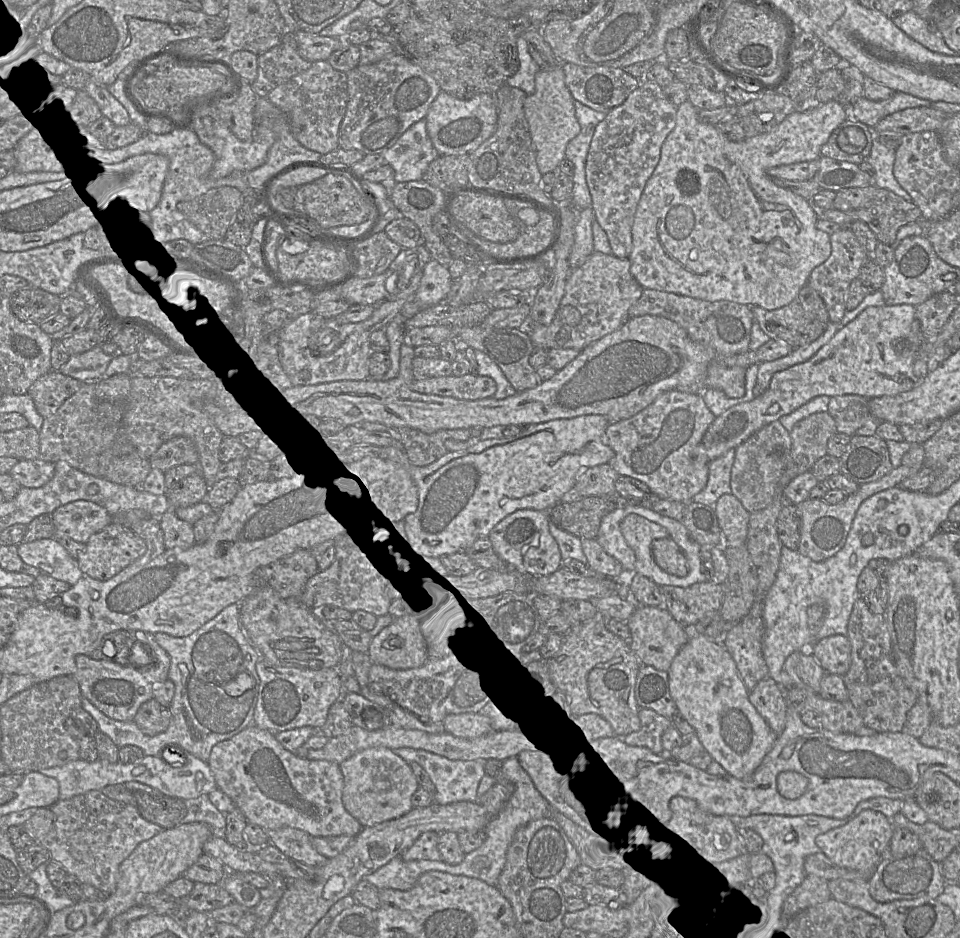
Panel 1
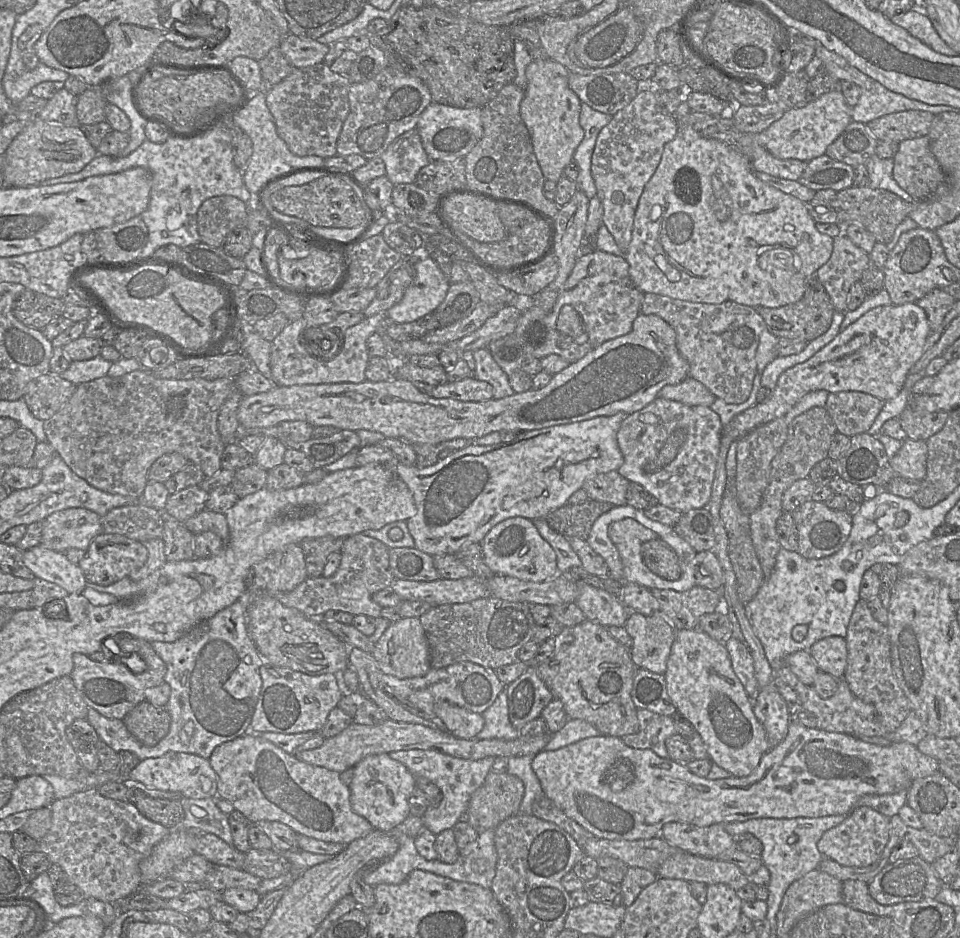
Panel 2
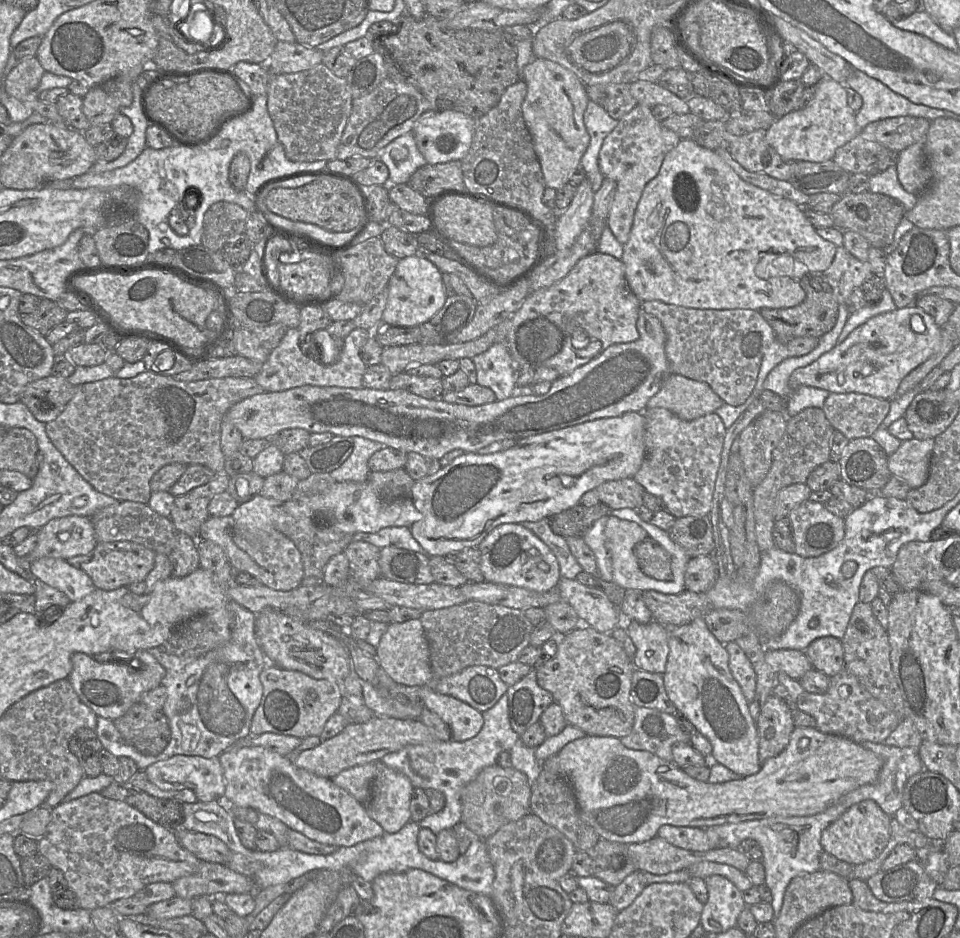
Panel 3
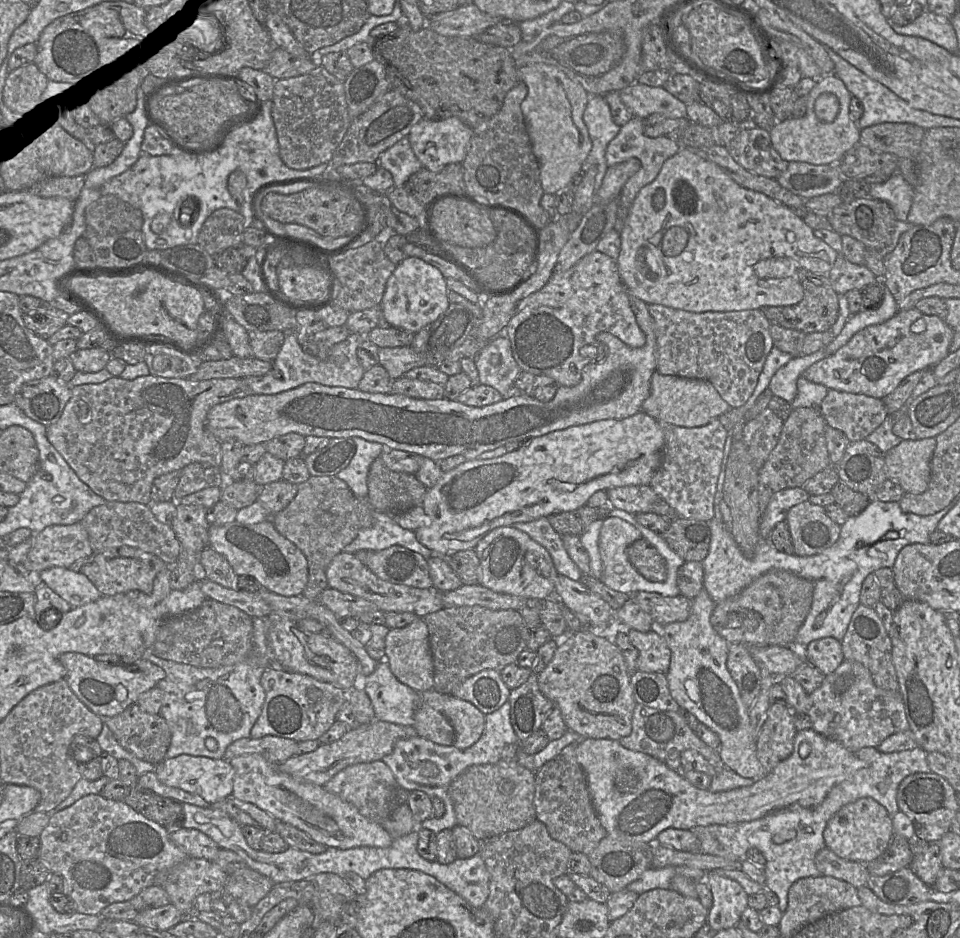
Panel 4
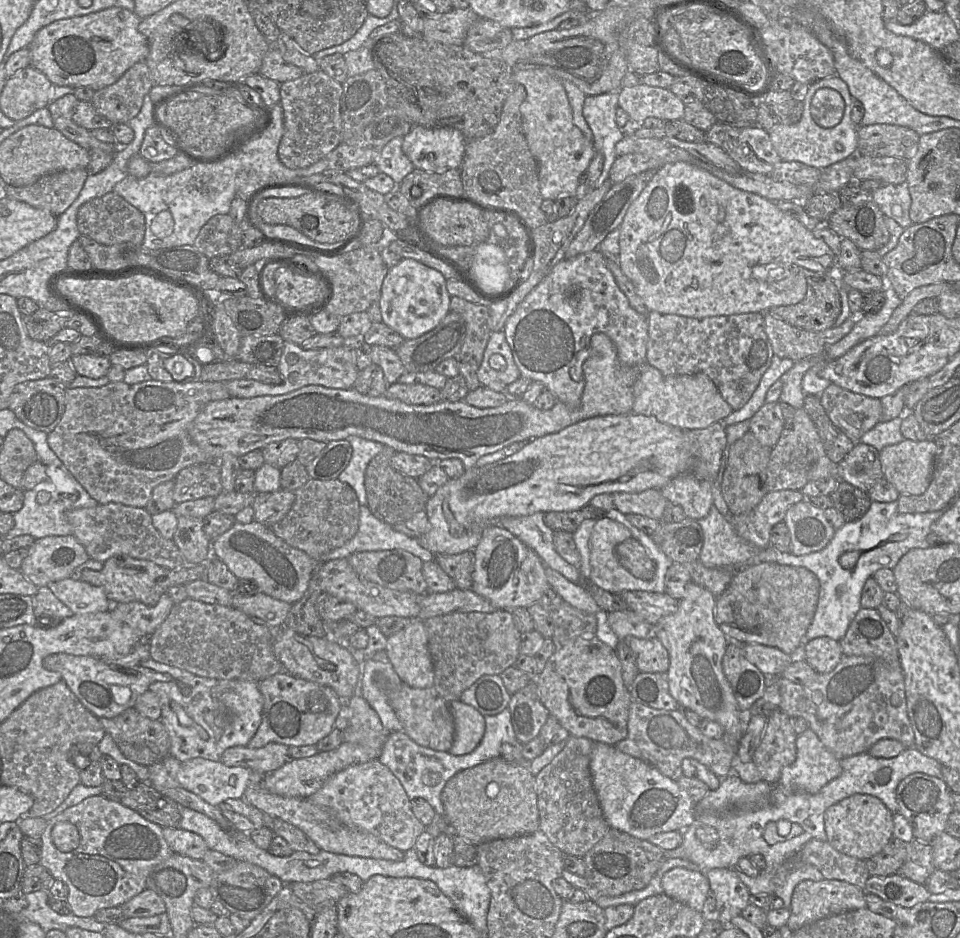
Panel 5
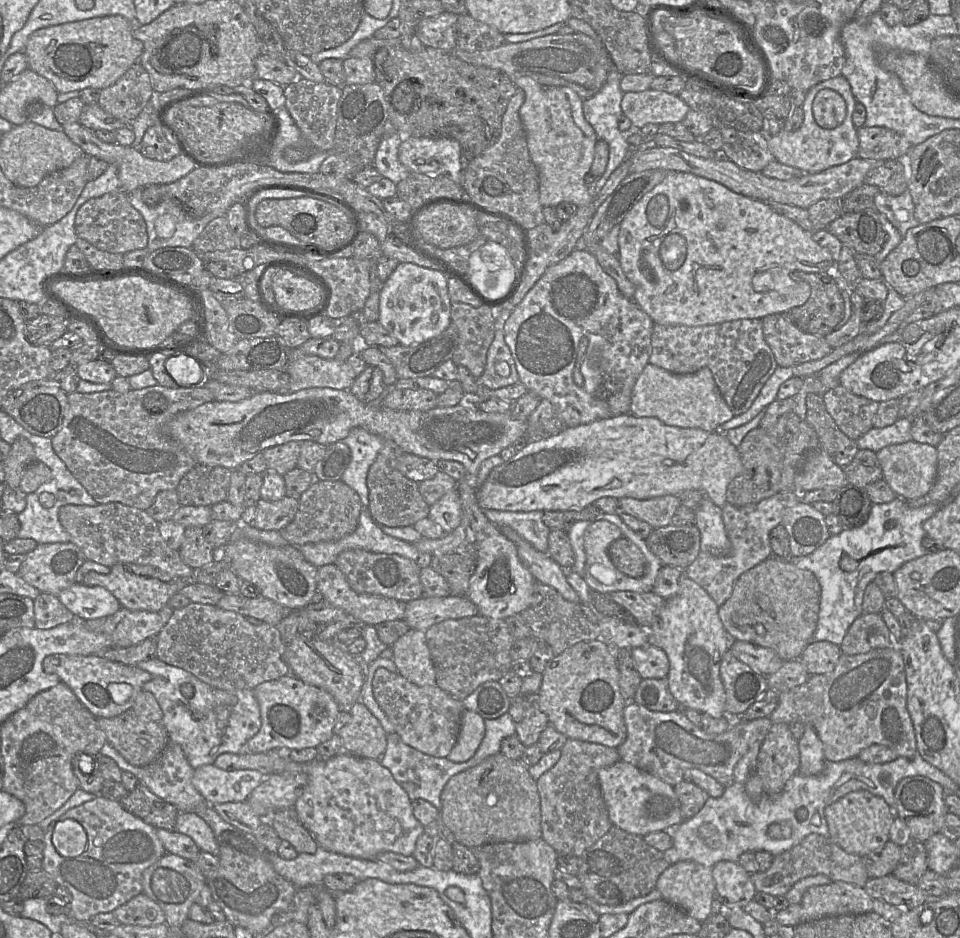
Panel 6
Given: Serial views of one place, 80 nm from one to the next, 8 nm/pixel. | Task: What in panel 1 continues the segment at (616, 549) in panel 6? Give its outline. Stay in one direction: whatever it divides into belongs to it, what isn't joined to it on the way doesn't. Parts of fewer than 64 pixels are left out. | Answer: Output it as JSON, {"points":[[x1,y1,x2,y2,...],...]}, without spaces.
{"points":[[670,538,653,541,651,552,655,563,666,573,686,577,689,569,684,551]]}

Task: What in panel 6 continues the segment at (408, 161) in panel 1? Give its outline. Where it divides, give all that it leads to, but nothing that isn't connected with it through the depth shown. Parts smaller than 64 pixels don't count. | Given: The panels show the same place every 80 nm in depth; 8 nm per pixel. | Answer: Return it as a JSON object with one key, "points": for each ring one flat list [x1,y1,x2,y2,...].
{"points":[[399,133,384,137,376,151,374,167,379,173,395,184,406,179,412,171,403,165,398,158,398,148,404,141,404,137]]}

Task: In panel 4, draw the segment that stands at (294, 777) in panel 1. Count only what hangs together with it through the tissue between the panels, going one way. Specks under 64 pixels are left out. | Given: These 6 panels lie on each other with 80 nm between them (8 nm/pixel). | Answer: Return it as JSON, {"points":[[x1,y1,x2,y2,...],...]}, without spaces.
{"points":[[260,754,237,756,229,762,234,769,232,796,256,805,277,821,304,831,327,848,342,850,361,846,385,848,393,841,382,825,361,815,352,804,326,791,323,786,294,779,280,771,279,765,270,764]]}

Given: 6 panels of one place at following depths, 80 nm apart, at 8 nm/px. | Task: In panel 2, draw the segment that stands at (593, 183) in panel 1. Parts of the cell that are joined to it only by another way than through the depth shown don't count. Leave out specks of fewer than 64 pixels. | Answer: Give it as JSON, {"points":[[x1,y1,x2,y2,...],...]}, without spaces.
{"points":[[644,90,614,114,597,136,591,159,591,174,597,189,596,196,603,206,602,223,623,254,631,242,640,196,659,165,665,144,674,139,677,131,675,117,661,113,655,93]]}

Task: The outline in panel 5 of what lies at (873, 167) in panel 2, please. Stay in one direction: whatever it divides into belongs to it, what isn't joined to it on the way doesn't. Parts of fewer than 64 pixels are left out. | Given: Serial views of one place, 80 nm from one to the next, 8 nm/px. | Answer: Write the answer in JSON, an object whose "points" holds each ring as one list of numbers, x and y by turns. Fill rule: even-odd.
{"points":[[907,182,901,184,886,184,873,192,873,202,881,209,883,214,893,218,904,229,913,225,910,219,911,196],[895,205,900,205,903,210,901,217,896,217,892,210]]}

